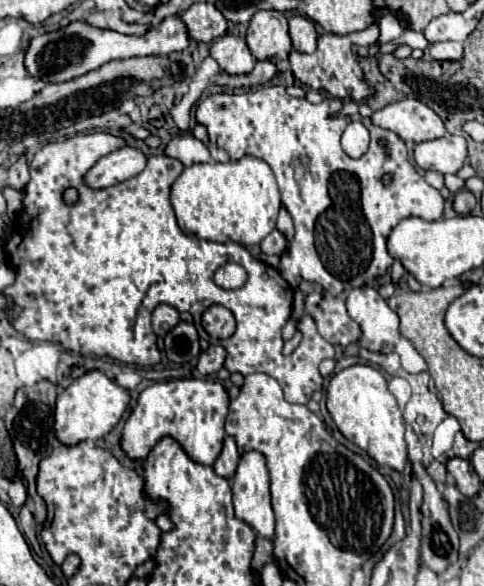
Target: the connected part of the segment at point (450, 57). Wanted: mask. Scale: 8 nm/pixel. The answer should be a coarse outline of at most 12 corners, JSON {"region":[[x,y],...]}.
{"region":[[442,41],[430,45],[428,53],[434,61],[460,61],[462,43]]}

